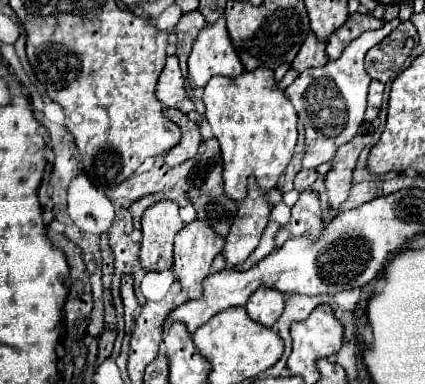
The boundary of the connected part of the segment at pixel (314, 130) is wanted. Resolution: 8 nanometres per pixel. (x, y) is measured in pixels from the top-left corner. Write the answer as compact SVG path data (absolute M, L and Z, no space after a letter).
M398 18L390 22L384 20L384 26L380 30L364 32L360 38L350 42L350 46L342 52L338 60L326 62L320 68L300 72L296 80L288 88L284 88L284 94L296 108L296 114L304 124L306 132L306 152L302 168L318 168L320 164L330 162L330 158L334 158L336 148L354 138L360 124L364 122L368 84L372 80L370 74L364 70L364 54L372 46L376 46L384 36L388 36L398 24L400 24Z

